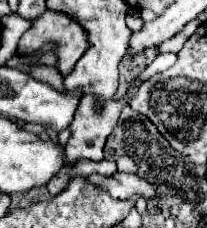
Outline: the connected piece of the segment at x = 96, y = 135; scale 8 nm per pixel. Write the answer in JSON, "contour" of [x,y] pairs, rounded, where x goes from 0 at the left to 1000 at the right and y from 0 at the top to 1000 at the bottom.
{"contour":[[[628,368],[609,421],[522,439],[483,482],[454,474],[444,421],[396,421],[357,500],[338,570],[338,614],[319,632],[319,693],[329,711],[357,711],[377,693],[435,693],[435,702],[493,702],[493,649],[512,605],[531,596],[541,561],[570,535],[580,482],[599,456],[618,456],[647,421],[676,368]]]}

